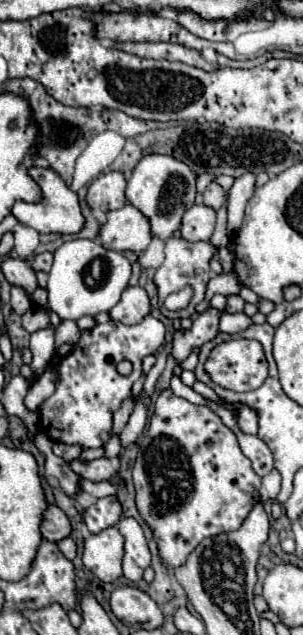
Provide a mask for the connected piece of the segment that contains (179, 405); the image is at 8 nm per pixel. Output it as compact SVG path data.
M163 390L139 446L133 484L137 508L153 530L159 556L167 568L175 568L185 562L203 538L241 526L249 510L259 502L261 478L243 456L235 434L219 422L211 408L189 404L171 390Z

